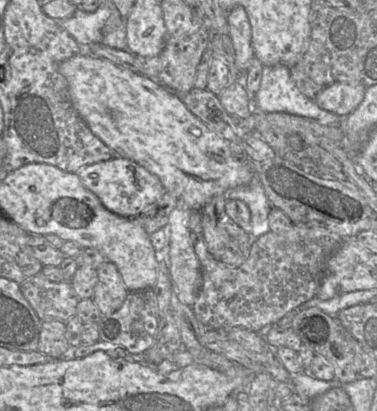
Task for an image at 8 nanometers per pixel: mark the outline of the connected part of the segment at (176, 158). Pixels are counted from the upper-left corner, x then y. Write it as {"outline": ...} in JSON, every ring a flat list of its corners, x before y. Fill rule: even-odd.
{"outline":[[77,54,59,65,66,78,69,96,74,109,90,130,115,154,130,159,156,175,166,192,175,195,177,207,171,212,163,228,167,236,167,268,173,293,179,300,192,306,202,283,202,266,195,253,188,220,191,211,200,210,214,196,228,189,248,184,254,174,253,162,237,158,228,142,197,118,183,103,180,96,158,82,140,73,120,67,107,59]]}

